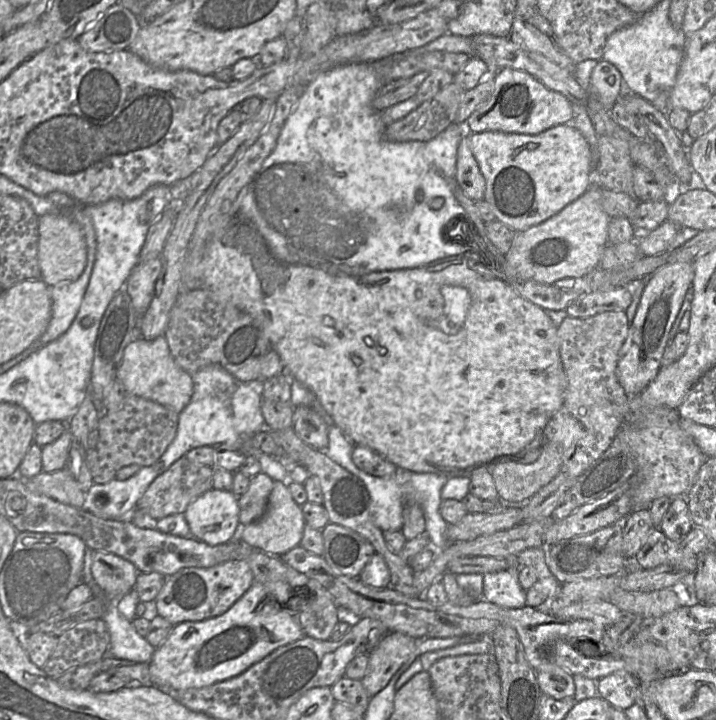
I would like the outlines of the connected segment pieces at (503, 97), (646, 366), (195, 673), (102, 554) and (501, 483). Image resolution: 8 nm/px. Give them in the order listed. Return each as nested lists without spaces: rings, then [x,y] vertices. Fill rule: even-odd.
[[[503,68],[495,75],[495,86],[490,98],[477,108],[466,122],[469,133],[497,131],[537,135],[561,124],[571,124],[573,105],[562,94],[547,88],[525,71]]]
[[[693,262],[667,264],[646,279],[646,284],[616,368],[617,378],[630,397],[639,394],[654,380],[661,366],[673,323],[694,278]]]
[[[283,581],[254,582],[225,613],[201,621],[185,621],[174,625],[149,661],[151,684],[170,692],[209,686],[240,675],[279,647],[305,637],[296,614],[287,607],[293,590]]]
[[[86,549],[91,551],[94,582],[109,599],[121,599],[134,588],[139,575],[134,564],[109,552]]]
[[[548,441],[540,456],[532,463],[499,461],[488,466],[493,477],[498,497],[513,504],[524,504],[541,488],[549,484],[560,472],[562,457],[557,444]]]

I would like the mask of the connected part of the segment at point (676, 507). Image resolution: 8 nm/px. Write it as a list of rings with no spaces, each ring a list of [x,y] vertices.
[[[673,498],[659,529],[669,539],[681,543],[693,527],[686,499]]]

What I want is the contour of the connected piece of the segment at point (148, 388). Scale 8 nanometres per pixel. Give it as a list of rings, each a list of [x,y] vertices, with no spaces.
[[[164,336],[154,340],[141,337],[131,341],[124,350],[116,378],[127,394],[157,402],[178,414],[188,405],[194,392],[191,374],[175,362]]]

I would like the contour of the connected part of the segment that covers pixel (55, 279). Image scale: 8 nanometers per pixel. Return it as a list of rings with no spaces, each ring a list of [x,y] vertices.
[[[45,214],[39,218],[38,232],[40,278],[50,287],[61,281],[77,280],[87,263],[87,246],[80,226],[63,215]]]

